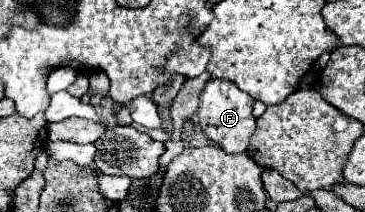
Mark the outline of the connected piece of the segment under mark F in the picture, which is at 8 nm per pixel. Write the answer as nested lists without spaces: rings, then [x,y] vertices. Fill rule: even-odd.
[[[211,78],[205,84],[201,92],[201,104],[197,108],[197,116],[199,116],[199,126],[205,132],[205,136],[211,142],[219,144],[219,148],[223,148],[227,154],[245,152],[247,142],[257,128],[257,122],[253,116],[253,98],[229,80]]]

